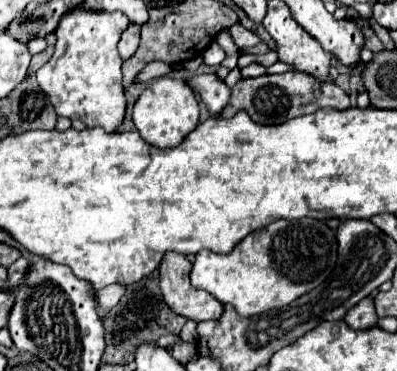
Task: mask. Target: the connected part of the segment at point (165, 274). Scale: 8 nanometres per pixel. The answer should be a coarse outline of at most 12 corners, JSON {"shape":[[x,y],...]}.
{"shape":[[167,252],[159,288],[193,322],[217,320],[223,304],[189,282],[191,262]]}

